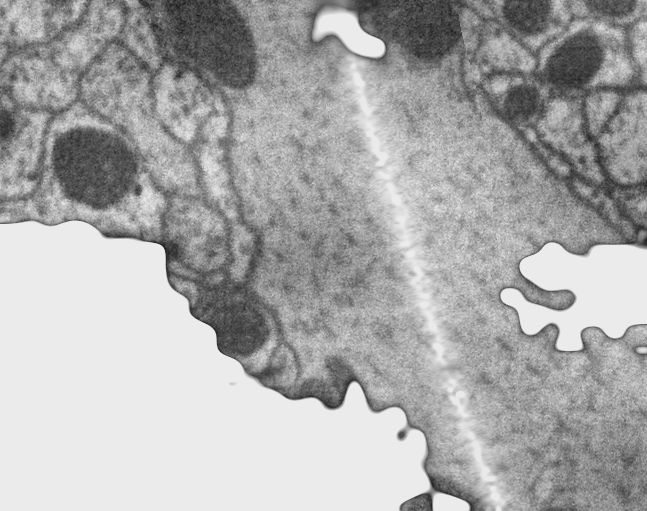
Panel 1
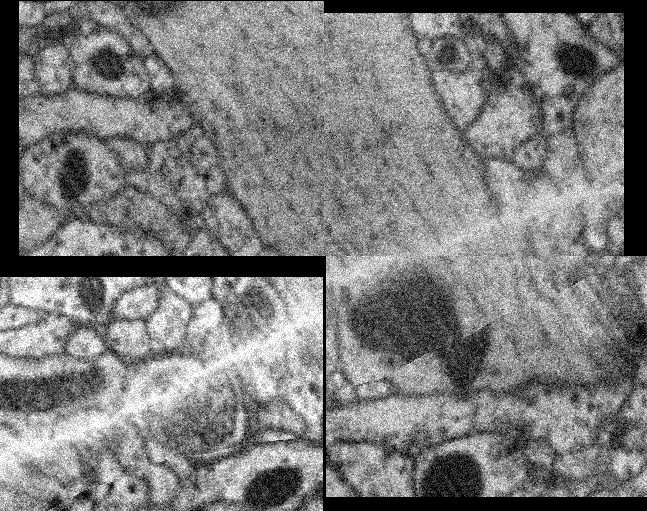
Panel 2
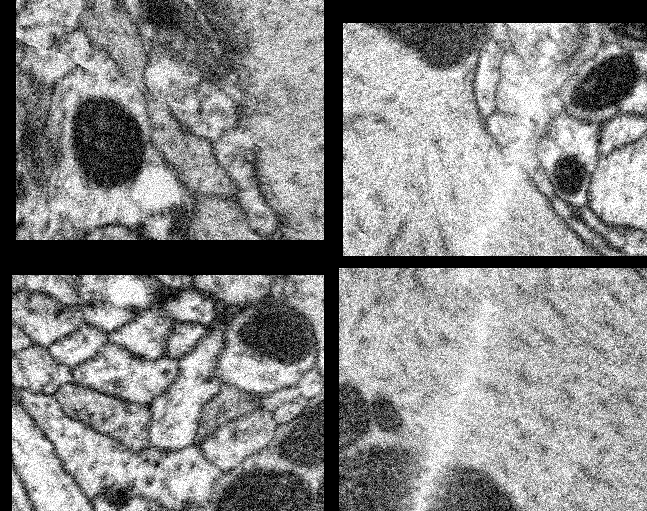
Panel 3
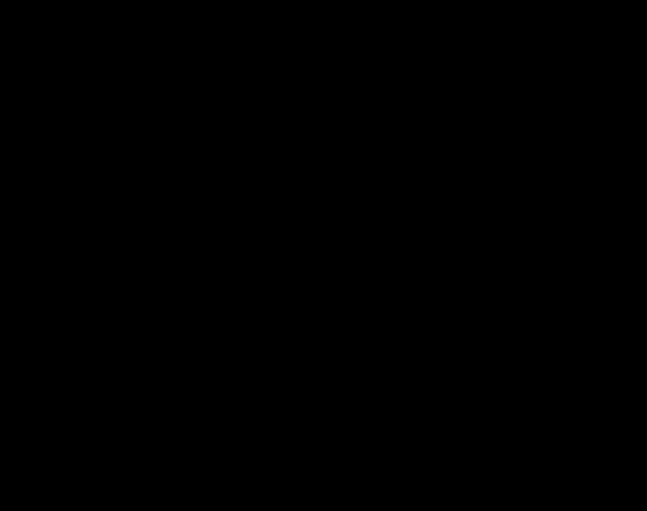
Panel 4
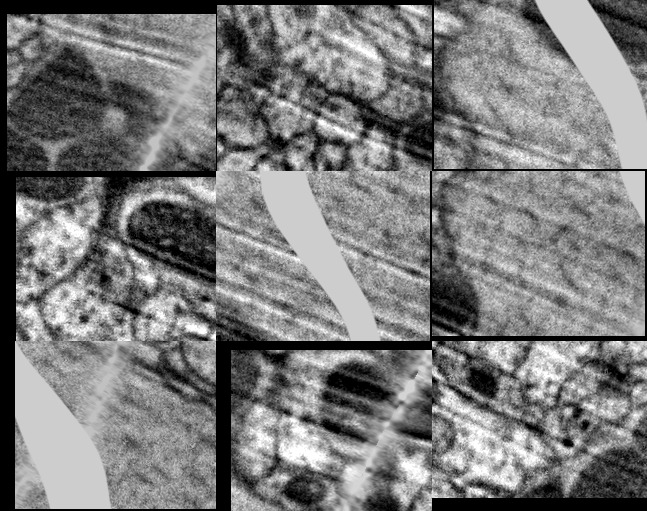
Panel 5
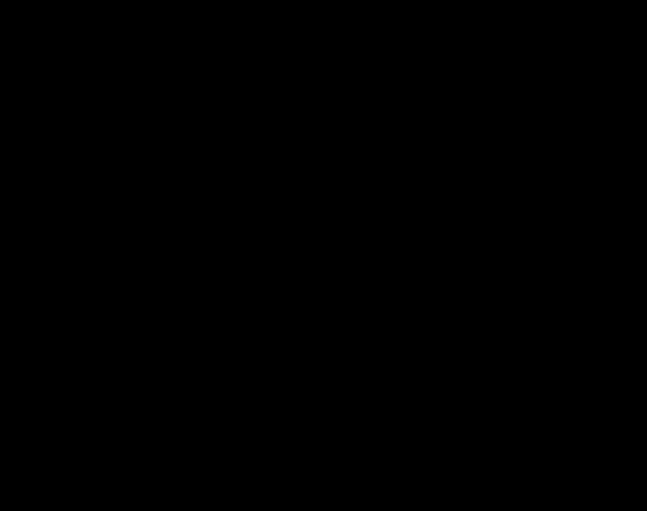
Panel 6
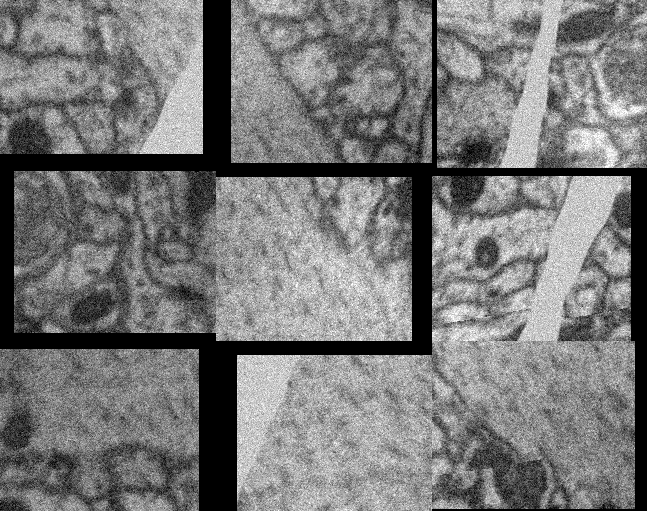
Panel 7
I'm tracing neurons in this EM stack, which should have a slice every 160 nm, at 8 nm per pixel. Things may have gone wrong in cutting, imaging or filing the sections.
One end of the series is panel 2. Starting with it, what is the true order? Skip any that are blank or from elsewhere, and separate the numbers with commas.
2, 7, 1, 3, 5

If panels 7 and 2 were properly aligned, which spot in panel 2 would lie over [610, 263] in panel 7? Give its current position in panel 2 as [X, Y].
[180, 294]

